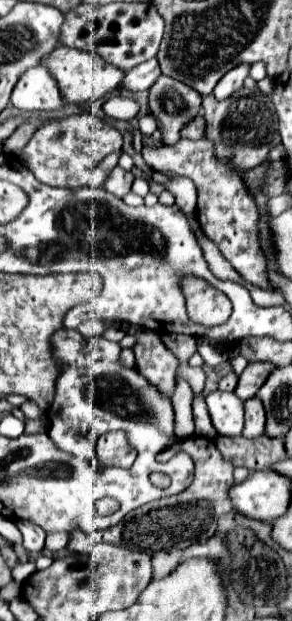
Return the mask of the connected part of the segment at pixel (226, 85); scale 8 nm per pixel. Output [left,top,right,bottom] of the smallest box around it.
[214,63,250,101]

